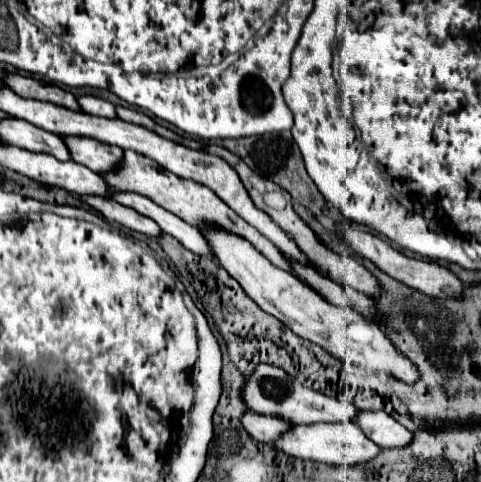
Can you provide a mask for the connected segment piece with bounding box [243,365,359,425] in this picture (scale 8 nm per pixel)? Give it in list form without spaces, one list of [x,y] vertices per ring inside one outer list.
[[[259,365],[251,377],[247,377],[243,385],[243,401],[255,413],[263,415],[279,415],[293,425],[309,425],[309,423],[347,423],[355,421],[359,409],[353,403],[341,403],[333,397],[321,395],[319,391],[307,389],[299,385],[295,377],[289,377],[283,369],[271,365]]]

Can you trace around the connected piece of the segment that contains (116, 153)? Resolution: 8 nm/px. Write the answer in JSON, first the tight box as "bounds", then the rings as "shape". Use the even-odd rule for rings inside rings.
{"bounds":[65,137,123,173],"shape":[[[65,137],[75,163],[89,167],[95,173],[111,173],[123,161],[123,149],[105,145],[87,137]]]}

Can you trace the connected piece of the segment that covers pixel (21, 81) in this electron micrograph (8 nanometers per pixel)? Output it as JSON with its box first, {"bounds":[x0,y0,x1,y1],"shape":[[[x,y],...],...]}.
{"bounds":[5,75,81,111],"shape":[[[5,75],[5,83],[7,83],[7,87],[15,89],[15,93],[19,93],[21,97],[35,97],[37,101],[51,101],[53,105],[63,105],[65,109],[75,109],[75,111],[81,109],[77,99],[69,91],[61,89],[59,85],[47,83],[43,79]]]}

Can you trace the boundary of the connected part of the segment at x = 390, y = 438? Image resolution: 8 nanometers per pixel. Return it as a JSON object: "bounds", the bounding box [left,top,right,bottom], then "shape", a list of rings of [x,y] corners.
{"bounds":[357,411,413,449],"shape":[[[361,411],[357,423],[361,431],[383,449],[401,449],[413,441],[413,433],[385,411]]]}

